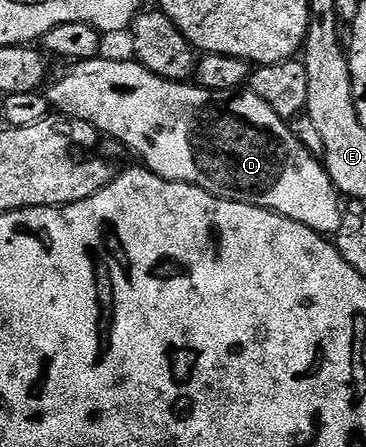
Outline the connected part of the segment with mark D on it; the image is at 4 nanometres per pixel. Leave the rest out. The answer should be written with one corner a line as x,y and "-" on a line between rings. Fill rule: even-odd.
102,55
91,59
90,61
82,61
73,63
68,66
69,69
53,86
50,84
49,101
54,105
56,112
63,117
74,117
76,121
83,123
91,123
97,129
97,132
106,138
114,137
121,145
126,145
133,153
138,153
142,157
144,168
150,169
155,175
159,175
168,181
182,181
188,185
199,187
203,191
207,191
211,195
221,197
224,201
238,201
244,205
254,205
260,209
269,209
272,213
283,215
287,219
291,219
295,223
303,223
307,227
311,227
316,233
322,235
333,235
341,229
343,219
341,219
342,198
339,196
337,189
333,186
333,180
329,178
329,172
325,170
324,164
311,151
307,151
307,147
301,142
296,135
293,134
290,122
285,121
279,115
275,115
275,111
271,111
271,107
267,107
267,103
263,103
263,99
259,99
259,95
255,95
252,91
238,91
231,93
212,93
201,88
196,83
182,83
179,81
168,81
159,75
155,75
151,71
147,71
147,67
143,67
136,59
128,59
129,61
108,61
108,56

